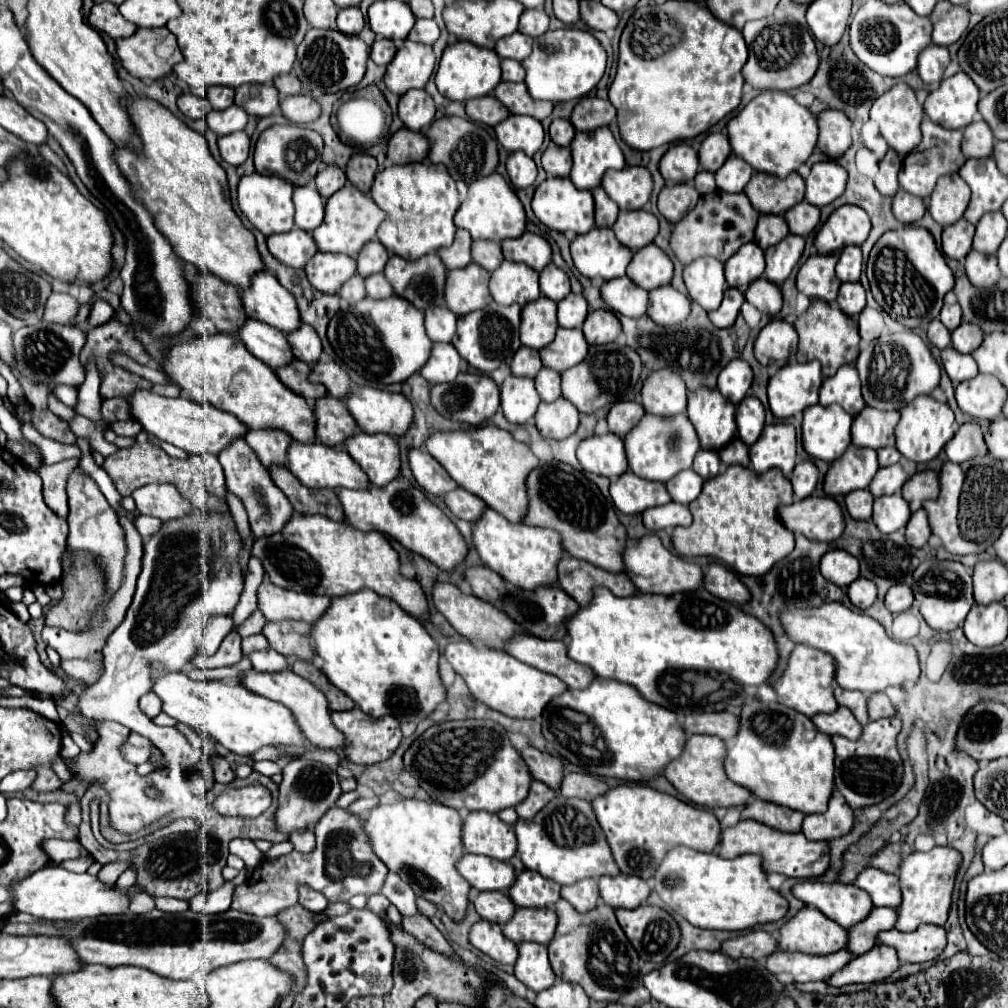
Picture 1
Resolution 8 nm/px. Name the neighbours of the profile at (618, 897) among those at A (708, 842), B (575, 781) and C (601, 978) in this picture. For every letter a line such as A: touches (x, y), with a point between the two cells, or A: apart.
A: touches (635, 875)
B: apart
C: touches (608, 904)

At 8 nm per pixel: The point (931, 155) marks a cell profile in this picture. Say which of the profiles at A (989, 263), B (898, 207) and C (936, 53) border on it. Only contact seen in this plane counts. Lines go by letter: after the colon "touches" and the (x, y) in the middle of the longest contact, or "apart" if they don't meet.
A: apart
B: touches (913, 194)
C: apart

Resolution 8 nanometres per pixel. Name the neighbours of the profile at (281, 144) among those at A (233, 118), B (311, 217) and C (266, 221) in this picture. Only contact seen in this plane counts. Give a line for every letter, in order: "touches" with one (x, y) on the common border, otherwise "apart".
A: apart
B: touches (303, 185)
C: touches (276, 176)

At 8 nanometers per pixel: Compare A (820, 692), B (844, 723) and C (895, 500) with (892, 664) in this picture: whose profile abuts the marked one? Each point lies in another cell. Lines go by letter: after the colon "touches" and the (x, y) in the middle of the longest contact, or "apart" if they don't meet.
A: touches (824, 652)
B: apart
C: apart

